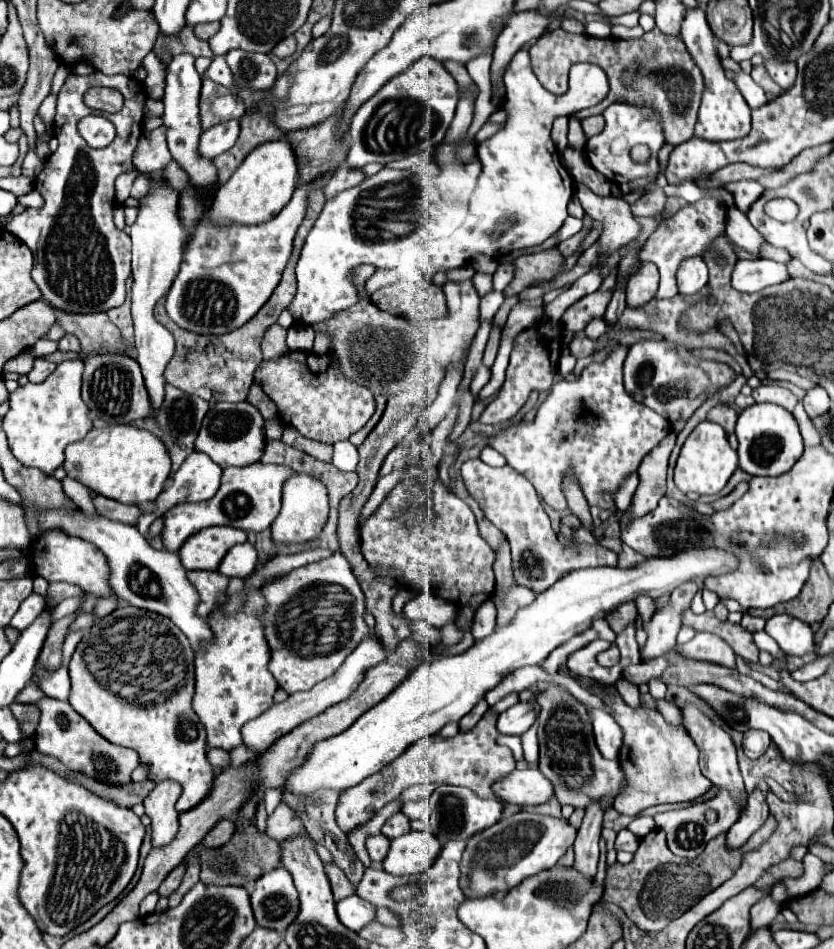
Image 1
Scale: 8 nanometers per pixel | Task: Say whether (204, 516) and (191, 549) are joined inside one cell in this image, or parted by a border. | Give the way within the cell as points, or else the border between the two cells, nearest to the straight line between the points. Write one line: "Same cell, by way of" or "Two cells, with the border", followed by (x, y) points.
Two cells, with the border (178, 553), (182, 544), (192, 534), (210, 526), (232, 526), (232, 528), (245, 530), (247, 533)

